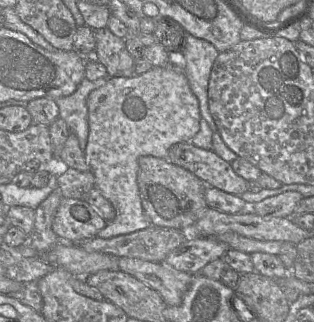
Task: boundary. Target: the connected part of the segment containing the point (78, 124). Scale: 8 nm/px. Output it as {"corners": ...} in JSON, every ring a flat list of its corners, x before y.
{"corners":[[84,78,73,94,55,99,60,112,59,117,65,121,69,131,77,136,82,151,85,151,86,149,89,135,87,98,93,90,99,88,105,83,106,79,90,81,87,78]]}

